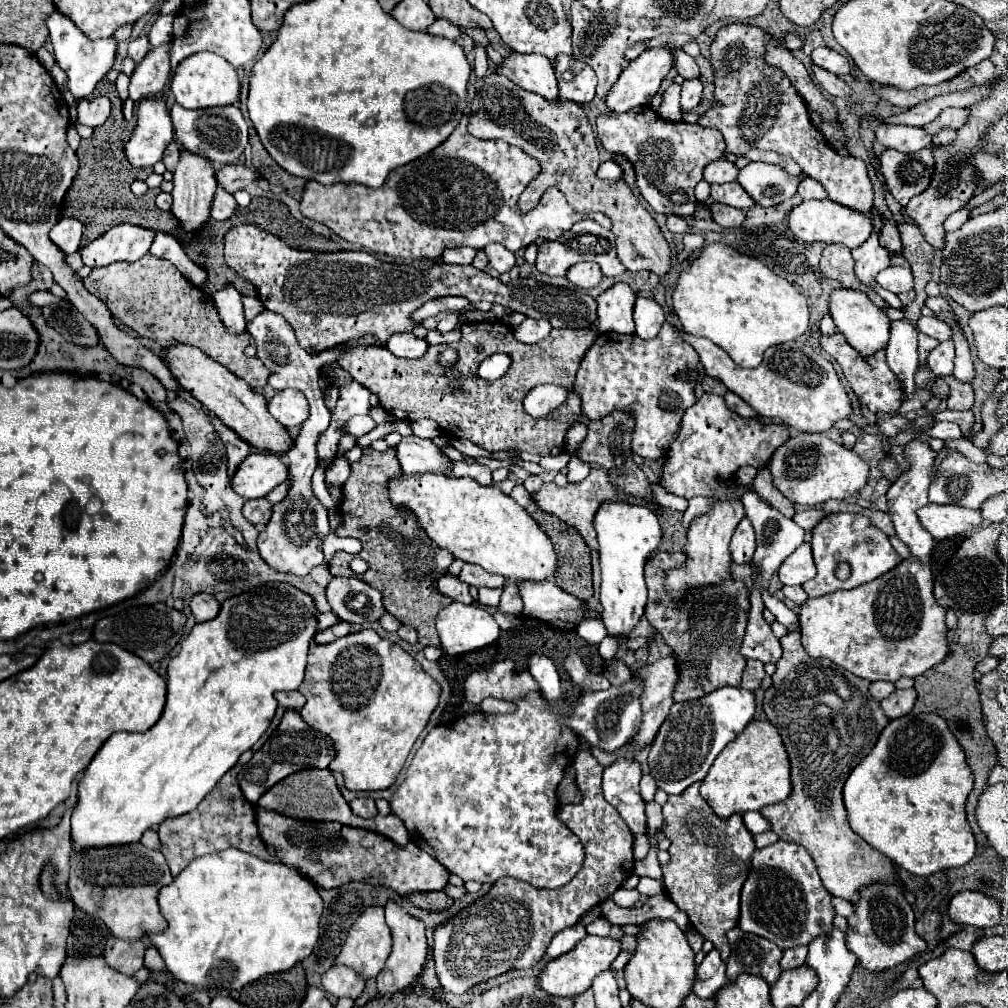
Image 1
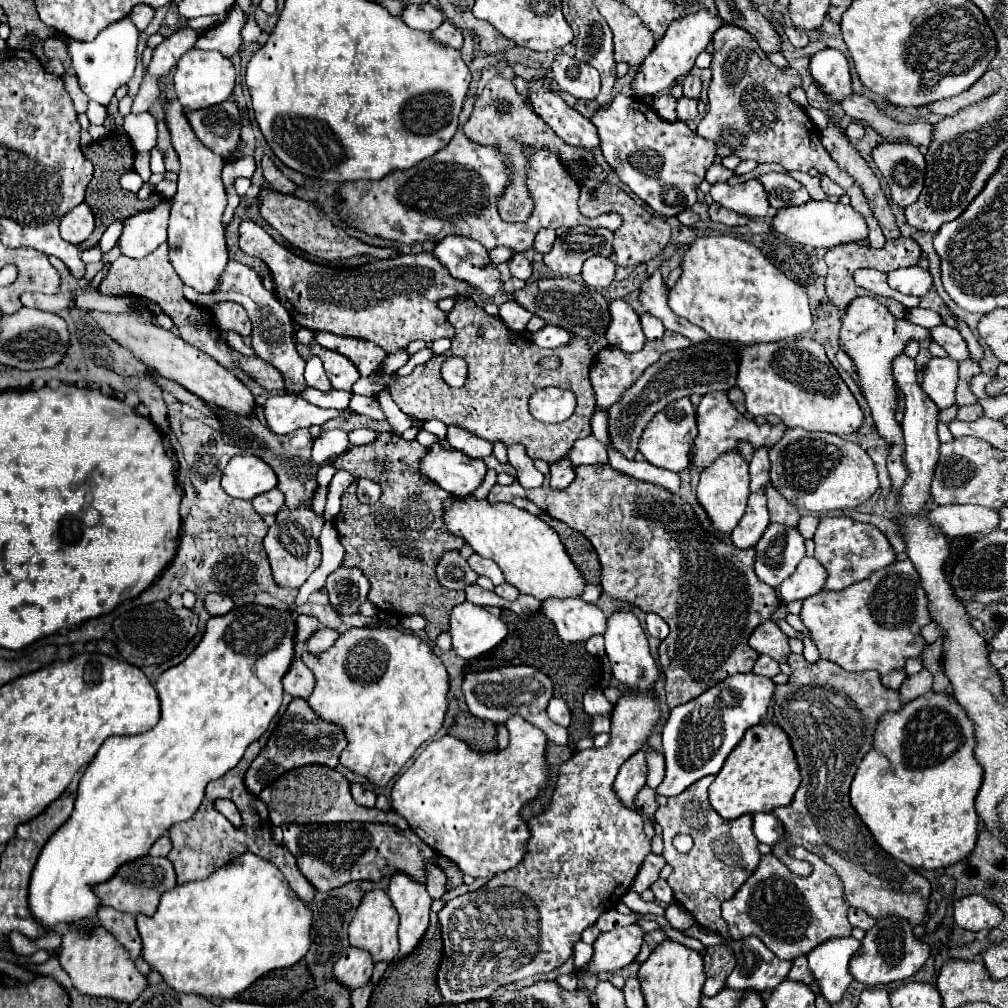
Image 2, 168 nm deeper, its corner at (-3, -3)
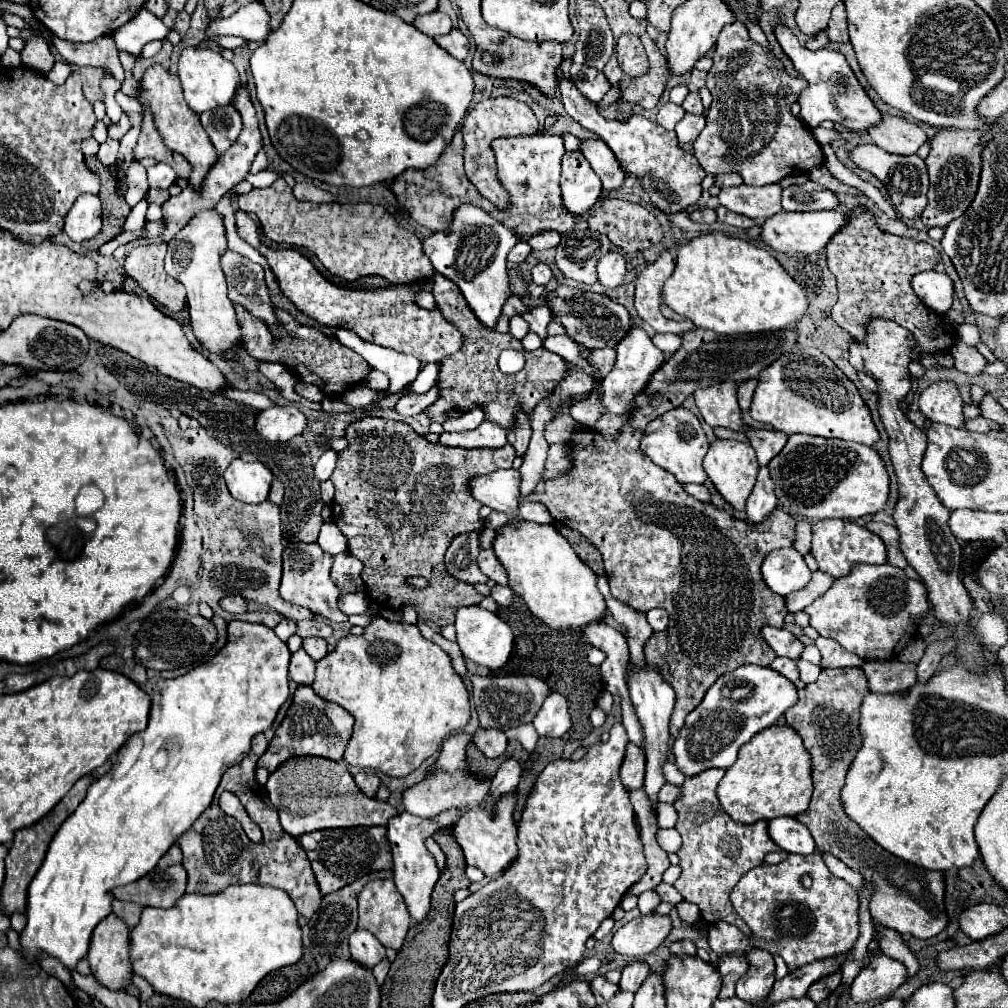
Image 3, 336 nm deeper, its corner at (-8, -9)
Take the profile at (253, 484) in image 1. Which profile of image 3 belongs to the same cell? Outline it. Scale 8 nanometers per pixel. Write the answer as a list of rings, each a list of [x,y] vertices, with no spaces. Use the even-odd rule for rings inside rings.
[[[235,459],[223,477],[229,493],[243,503],[263,503],[273,481],[273,473],[261,461],[247,463],[241,459]]]

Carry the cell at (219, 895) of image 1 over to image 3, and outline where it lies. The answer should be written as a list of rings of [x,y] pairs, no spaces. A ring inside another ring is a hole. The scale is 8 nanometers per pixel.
[[[231,885],[215,895],[185,893],[173,907],[145,907],[139,925],[131,931],[133,973],[145,977],[157,993],[203,1007],[209,999],[223,1005],[239,1003],[251,995],[259,981],[281,967],[295,965],[303,955],[302,930],[289,893],[265,885]]]

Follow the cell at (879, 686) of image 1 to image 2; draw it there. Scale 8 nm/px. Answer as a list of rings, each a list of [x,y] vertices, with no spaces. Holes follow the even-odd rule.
[[[900,669],[900,671],[892,671],[892,673],[884,675],[884,677],[882,677],[882,683],[884,683],[886,687],[898,689],[898,687],[902,685],[902,681],[904,681],[904,679],[906,679],[906,671],[904,671],[904,669]]]

